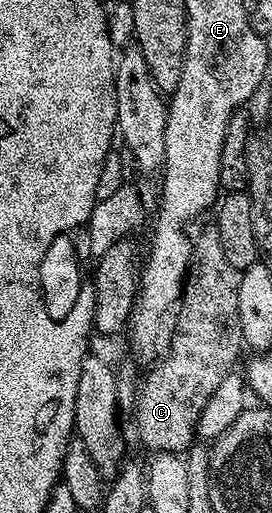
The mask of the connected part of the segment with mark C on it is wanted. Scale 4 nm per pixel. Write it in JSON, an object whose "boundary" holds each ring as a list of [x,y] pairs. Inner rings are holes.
{"boundary":[[[217,230],[199,232],[192,245],[193,257],[183,288],[185,308],[177,315],[169,352],[152,364],[137,393],[137,431],[153,453],[185,453],[194,446],[203,405],[219,389],[223,377],[231,374],[243,352],[239,325],[241,272],[227,261]]]}

